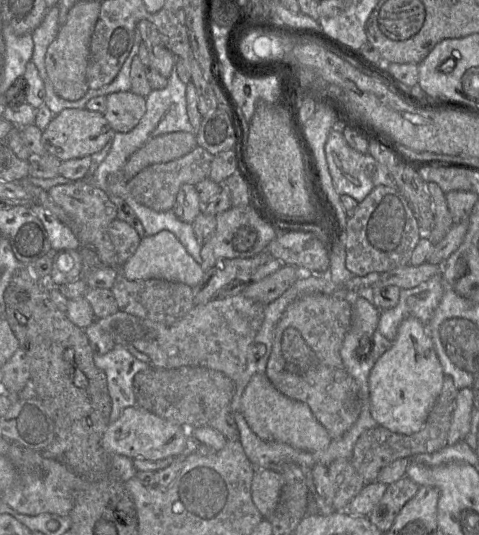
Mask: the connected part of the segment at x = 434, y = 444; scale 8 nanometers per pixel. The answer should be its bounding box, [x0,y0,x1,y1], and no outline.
[350,375,459,484]

